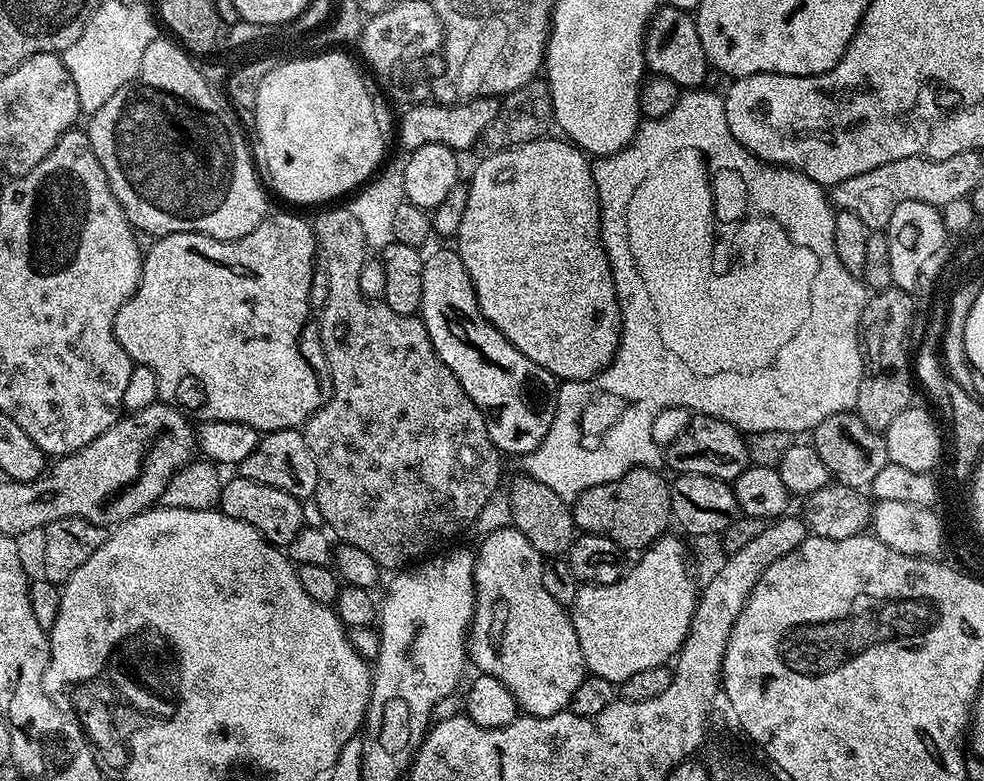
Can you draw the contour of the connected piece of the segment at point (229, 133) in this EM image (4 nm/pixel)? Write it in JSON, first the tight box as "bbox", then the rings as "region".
{"bbox":[87,38,270,240],"region":[[[158,38],[150,42],[150,46],[146,46],[146,54],[142,54],[142,66],[135,80],[122,86],[122,90],[118,90],[114,98],[98,106],[98,110],[87,117],[88,141],[94,150],[94,158],[98,158],[98,162],[102,162],[102,170],[106,170],[106,178],[110,182],[110,190],[114,190],[114,198],[118,198],[133,228],[150,230],[150,234],[154,234],[157,238],[168,236],[172,232],[197,232],[215,240],[237,240],[254,231],[270,212],[268,196],[260,185],[260,176],[256,173],[256,164],[252,161],[252,152],[248,149],[247,138],[244,137],[245,129],[237,120],[236,113],[226,107],[221,97],[221,101],[216,97],[216,92],[208,85],[207,78],[196,69],[196,64],[192,61],[195,59],[179,43],[168,40]]]}

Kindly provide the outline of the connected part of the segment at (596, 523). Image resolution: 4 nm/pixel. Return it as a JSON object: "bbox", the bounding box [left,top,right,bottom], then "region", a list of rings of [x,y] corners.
{"bbox":[571,468,672,554],"region":[[[631,468],[622,478],[614,482],[606,482],[602,486],[594,486],[580,493],[571,505],[572,518],[581,533],[610,538],[625,553],[639,554],[652,547],[652,543],[669,531],[672,520],[670,506],[670,484],[659,476],[656,468]]]}

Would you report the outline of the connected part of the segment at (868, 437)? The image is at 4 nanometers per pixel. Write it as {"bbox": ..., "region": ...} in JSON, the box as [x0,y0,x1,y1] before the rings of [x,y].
{"bbox":[810,411,890,490],"region":[[[855,411],[839,412],[822,422],[818,422],[818,426],[812,429],[810,433],[810,443],[813,448],[818,450],[818,458],[822,458],[822,462],[826,462],[829,477],[842,486],[850,486],[861,490],[867,489],[874,482],[878,470],[882,470],[882,466],[890,463],[883,435],[870,426],[866,426],[866,422],[862,422],[862,418],[857,416]]]}

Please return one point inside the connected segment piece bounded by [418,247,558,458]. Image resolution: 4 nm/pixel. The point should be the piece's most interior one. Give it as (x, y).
(517, 398)

